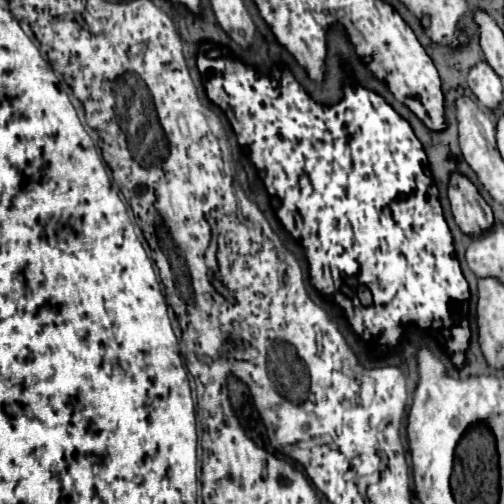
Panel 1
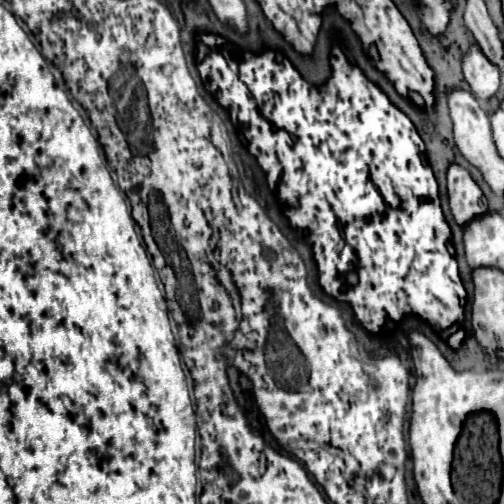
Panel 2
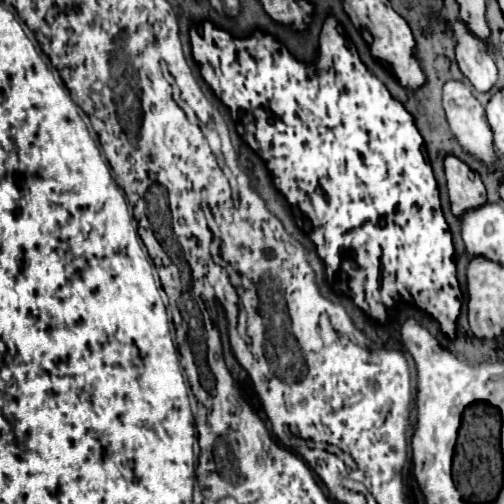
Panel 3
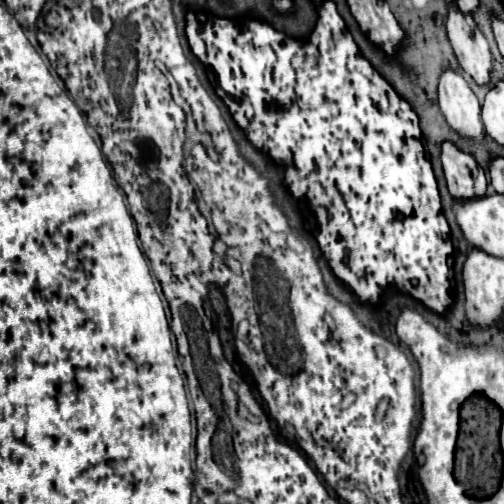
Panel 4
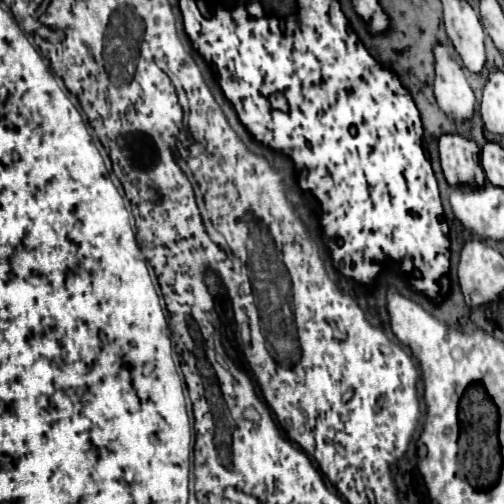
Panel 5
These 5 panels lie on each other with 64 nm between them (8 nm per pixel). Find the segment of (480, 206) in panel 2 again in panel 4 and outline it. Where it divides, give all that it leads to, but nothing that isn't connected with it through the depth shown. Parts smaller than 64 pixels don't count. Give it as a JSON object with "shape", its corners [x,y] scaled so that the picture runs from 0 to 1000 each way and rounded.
{"shape":[[[877,286],[877,333],[901,397],[940,397],[964,389],[964,349],[940,310],[913,302],[901,286]]]}

